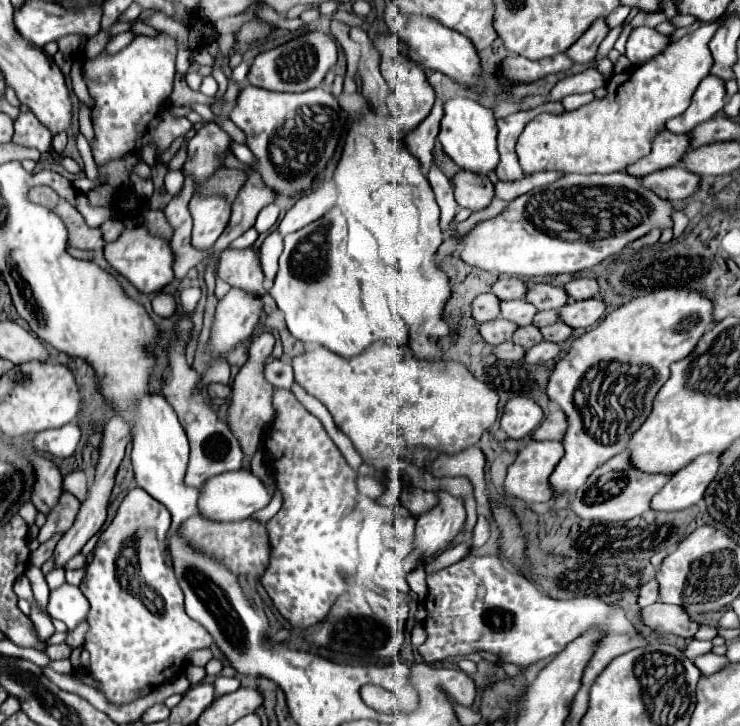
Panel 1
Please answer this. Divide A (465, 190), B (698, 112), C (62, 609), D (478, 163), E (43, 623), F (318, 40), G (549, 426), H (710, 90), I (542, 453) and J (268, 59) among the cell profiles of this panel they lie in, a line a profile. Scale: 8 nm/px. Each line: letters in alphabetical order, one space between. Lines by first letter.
A
B H
C
D
E
F J
G
I

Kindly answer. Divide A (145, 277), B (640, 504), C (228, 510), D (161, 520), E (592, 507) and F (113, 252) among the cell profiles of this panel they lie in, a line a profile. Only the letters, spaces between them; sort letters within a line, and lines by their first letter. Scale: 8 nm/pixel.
A F
B E
C
D

